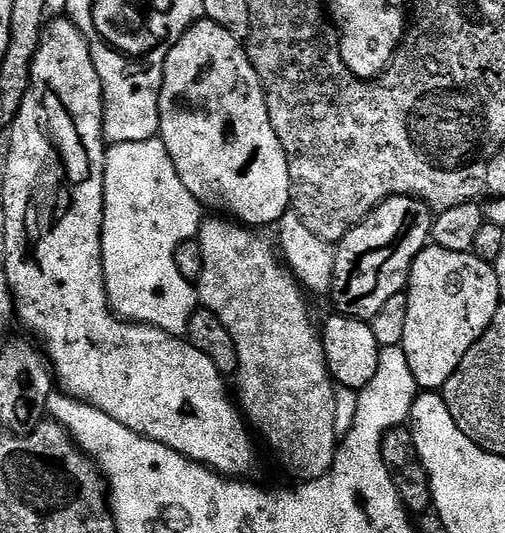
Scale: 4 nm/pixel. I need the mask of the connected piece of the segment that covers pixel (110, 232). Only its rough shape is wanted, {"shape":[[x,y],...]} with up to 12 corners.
{"shape":[[156,138],[103,157],[102,268],[120,319],[197,311],[175,248],[205,209]]}

